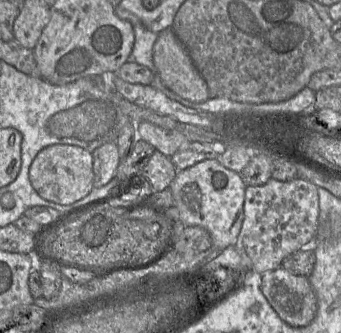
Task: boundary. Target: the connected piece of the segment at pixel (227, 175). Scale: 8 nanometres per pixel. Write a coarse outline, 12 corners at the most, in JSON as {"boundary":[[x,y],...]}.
{"boundary":[[217,159],[178,171],[169,186],[178,218],[235,246],[246,185]]}

